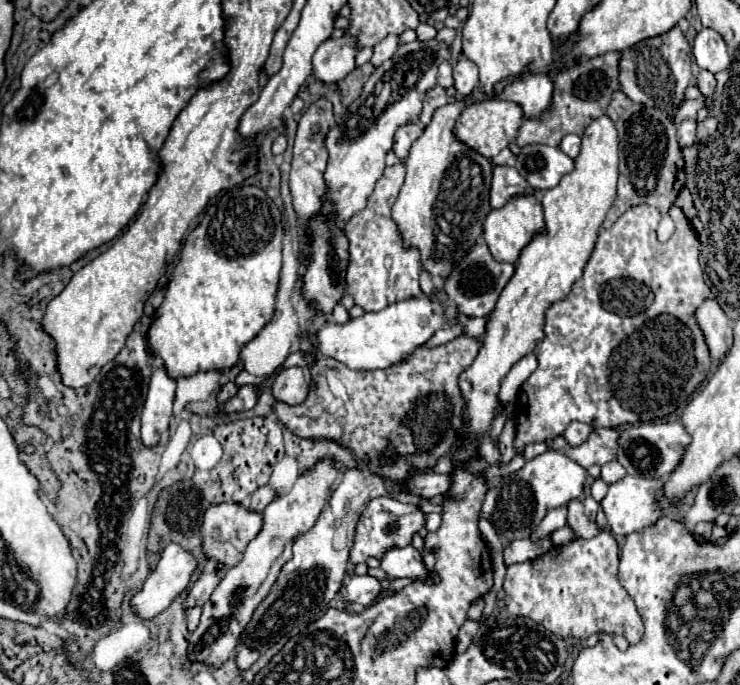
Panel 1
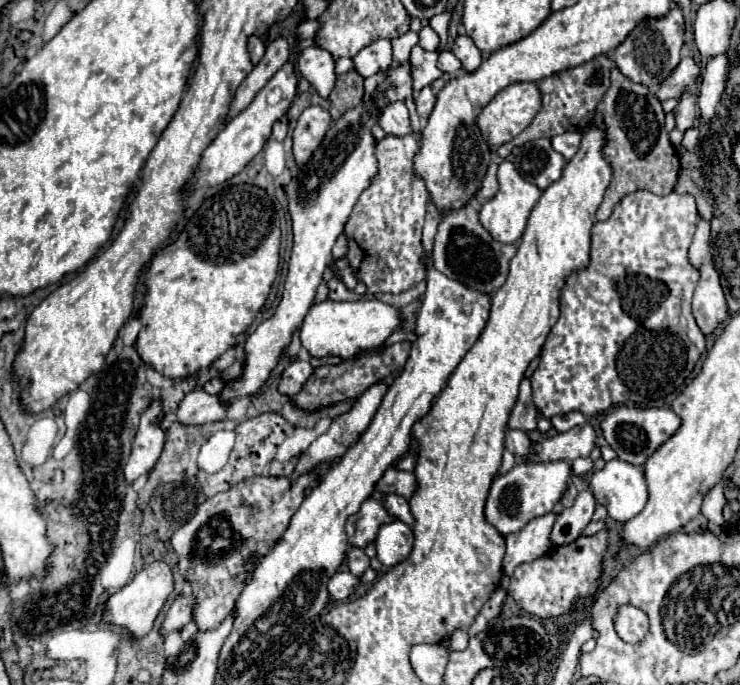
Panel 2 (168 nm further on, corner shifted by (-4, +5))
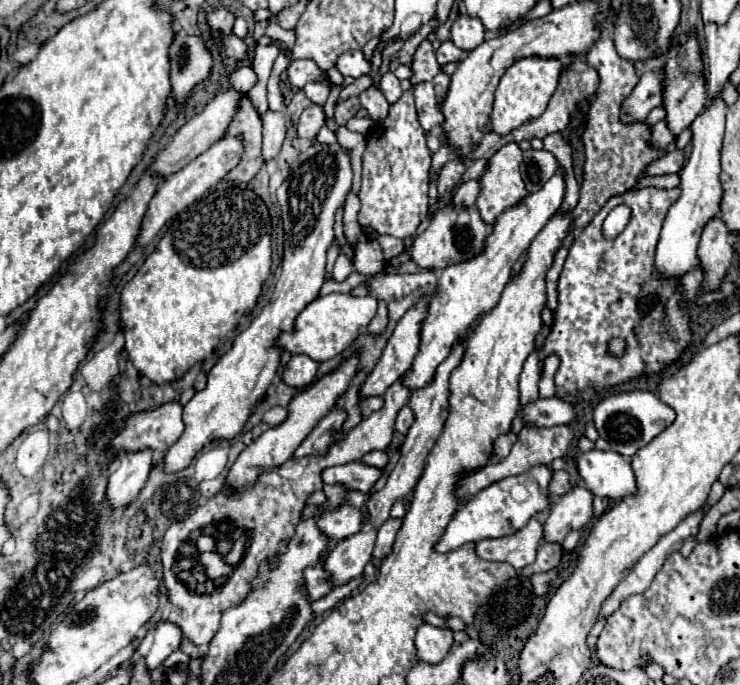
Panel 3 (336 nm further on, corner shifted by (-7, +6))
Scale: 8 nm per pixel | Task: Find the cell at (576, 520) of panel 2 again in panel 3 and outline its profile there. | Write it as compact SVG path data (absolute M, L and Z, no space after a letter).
M573 487L551 507L543 525L543 539L563 543L567 533L583 529L593 517L593 493L585 487Z

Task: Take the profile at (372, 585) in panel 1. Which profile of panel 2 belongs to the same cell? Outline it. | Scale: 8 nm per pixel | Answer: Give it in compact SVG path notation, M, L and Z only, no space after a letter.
M340 570L338 574L334 574L334 578L330 580L328 584L328 590L330 590L330 596L334 600L346 600L348 596L354 594L354 590L360 586L360 578L354 576L352 572L348 570Z

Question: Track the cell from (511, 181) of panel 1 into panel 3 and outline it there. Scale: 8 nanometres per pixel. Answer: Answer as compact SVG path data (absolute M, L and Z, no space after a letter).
M467 181L455 191L451 205L453 207L473 207L477 195L479 195L479 181Z

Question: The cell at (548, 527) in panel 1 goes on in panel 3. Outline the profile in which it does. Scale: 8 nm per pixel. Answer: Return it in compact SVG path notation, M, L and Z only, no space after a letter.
M531 519L523 529L497 539L485 539L475 545L475 553L487 561L509 563L515 569L523 569L535 561L537 545L543 537L543 525Z

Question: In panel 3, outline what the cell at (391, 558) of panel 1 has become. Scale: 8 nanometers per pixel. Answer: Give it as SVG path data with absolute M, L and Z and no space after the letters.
M387 519L379 531L377 531L377 541L375 541L375 549L373 549L373 557L383 559L391 553L393 543L395 543L395 535L401 529L401 519Z

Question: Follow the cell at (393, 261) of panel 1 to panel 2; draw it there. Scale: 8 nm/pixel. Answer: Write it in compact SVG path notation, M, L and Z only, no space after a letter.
M386 136L376 144L378 174L360 194L344 234L348 238L346 260L358 282L366 284L366 294L400 294L426 278L422 264L422 226L426 216L428 192L424 182L412 174L412 158L418 140L412 136Z

